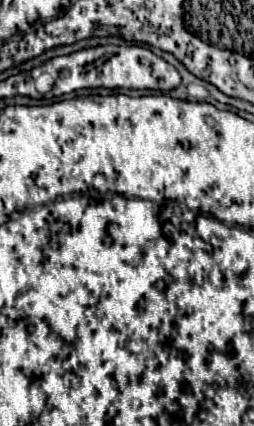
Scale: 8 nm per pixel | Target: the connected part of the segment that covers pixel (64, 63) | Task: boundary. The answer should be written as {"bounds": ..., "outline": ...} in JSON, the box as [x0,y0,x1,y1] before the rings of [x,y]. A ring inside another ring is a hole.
{"bounds":[34,44,180,98],"outline":[[[104,44],[96,48],[84,48],[78,52],[72,52],[68,56],[56,56],[42,66],[38,66],[34,72],[48,72],[56,78],[56,84],[52,92],[48,92],[48,98],[60,96],[66,92],[74,92],[80,88],[126,88],[126,90],[172,90],[180,84],[178,70],[168,64],[164,58],[156,56],[148,48],[142,46],[118,46],[118,44]],[[60,68],[70,70],[68,78],[60,78]]]}

